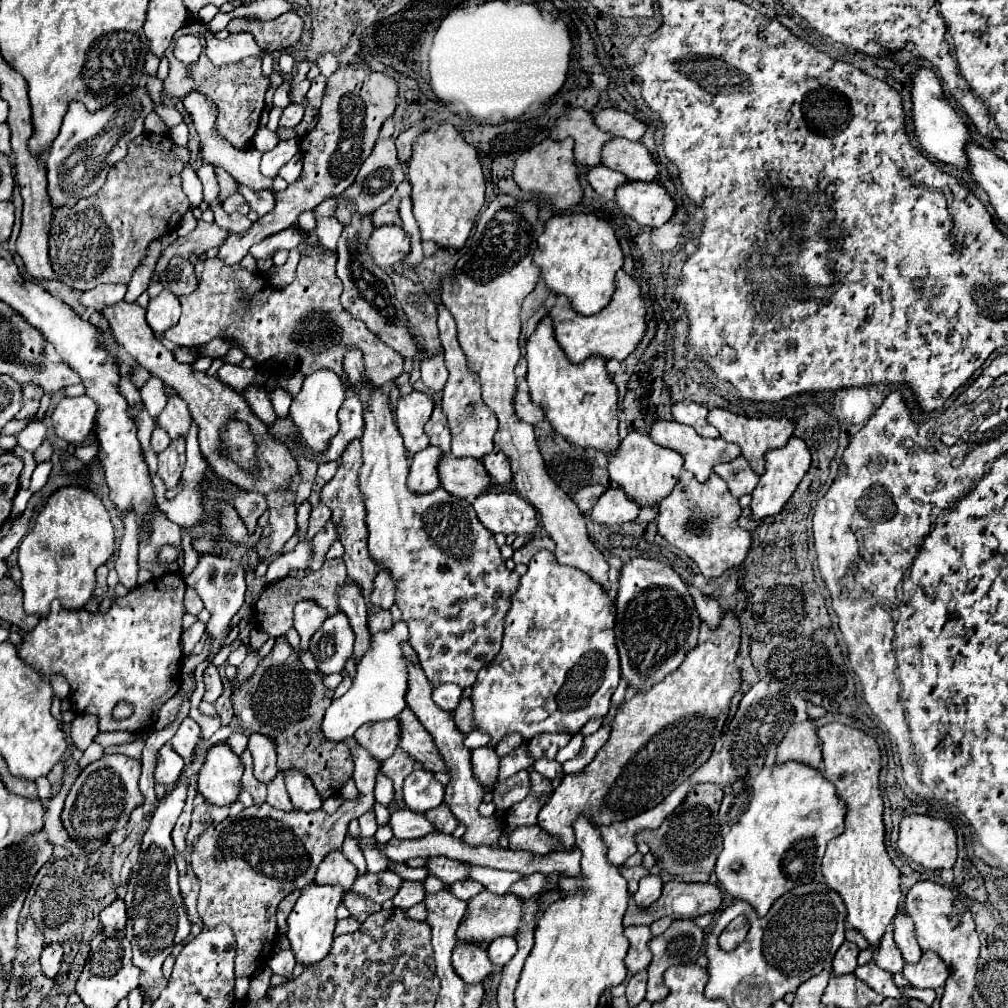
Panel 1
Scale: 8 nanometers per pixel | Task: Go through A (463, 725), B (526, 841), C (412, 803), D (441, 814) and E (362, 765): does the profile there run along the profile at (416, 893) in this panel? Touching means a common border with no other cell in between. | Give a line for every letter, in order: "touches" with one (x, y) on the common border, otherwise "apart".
A: apart
B: apart
C: apart
D: apart
E: apart

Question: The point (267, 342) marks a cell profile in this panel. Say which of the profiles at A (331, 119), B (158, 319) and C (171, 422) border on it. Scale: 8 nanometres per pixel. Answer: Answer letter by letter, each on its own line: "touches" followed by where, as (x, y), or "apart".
A: touches (226, 263)
B: touches (179, 316)
C: apart

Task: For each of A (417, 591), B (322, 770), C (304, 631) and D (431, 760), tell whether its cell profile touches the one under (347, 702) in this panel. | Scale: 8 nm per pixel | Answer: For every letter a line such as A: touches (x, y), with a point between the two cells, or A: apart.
A: touches (407, 629)
B: touches (322, 731)
C: apart
D: touches (400, 711)

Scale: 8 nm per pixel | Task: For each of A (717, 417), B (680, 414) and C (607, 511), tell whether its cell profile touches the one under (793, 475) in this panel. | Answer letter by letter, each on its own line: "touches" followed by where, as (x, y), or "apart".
A: touches (770, 450)
B: apart
C: apart

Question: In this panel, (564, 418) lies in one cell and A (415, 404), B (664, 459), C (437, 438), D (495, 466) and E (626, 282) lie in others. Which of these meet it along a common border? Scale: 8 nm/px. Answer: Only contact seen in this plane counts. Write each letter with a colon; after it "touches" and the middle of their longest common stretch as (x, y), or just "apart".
A: apart
B: touches (617, 448)
C: apart
D: apart
E: touches (564, 351)

